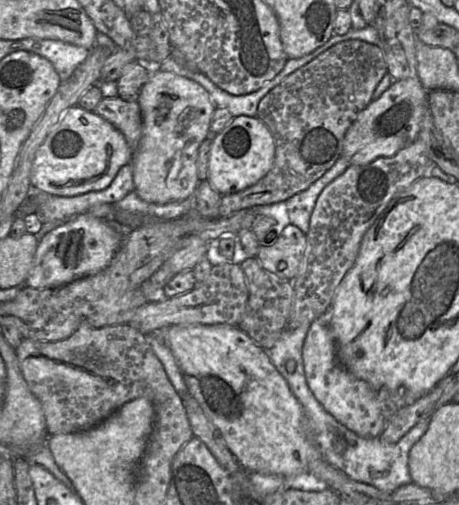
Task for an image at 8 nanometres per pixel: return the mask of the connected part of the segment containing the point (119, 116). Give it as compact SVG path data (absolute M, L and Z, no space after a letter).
M120 97L103 98L95 113L110 122L125 137L134 153L142 136L142 114L138 101L126 101Z

